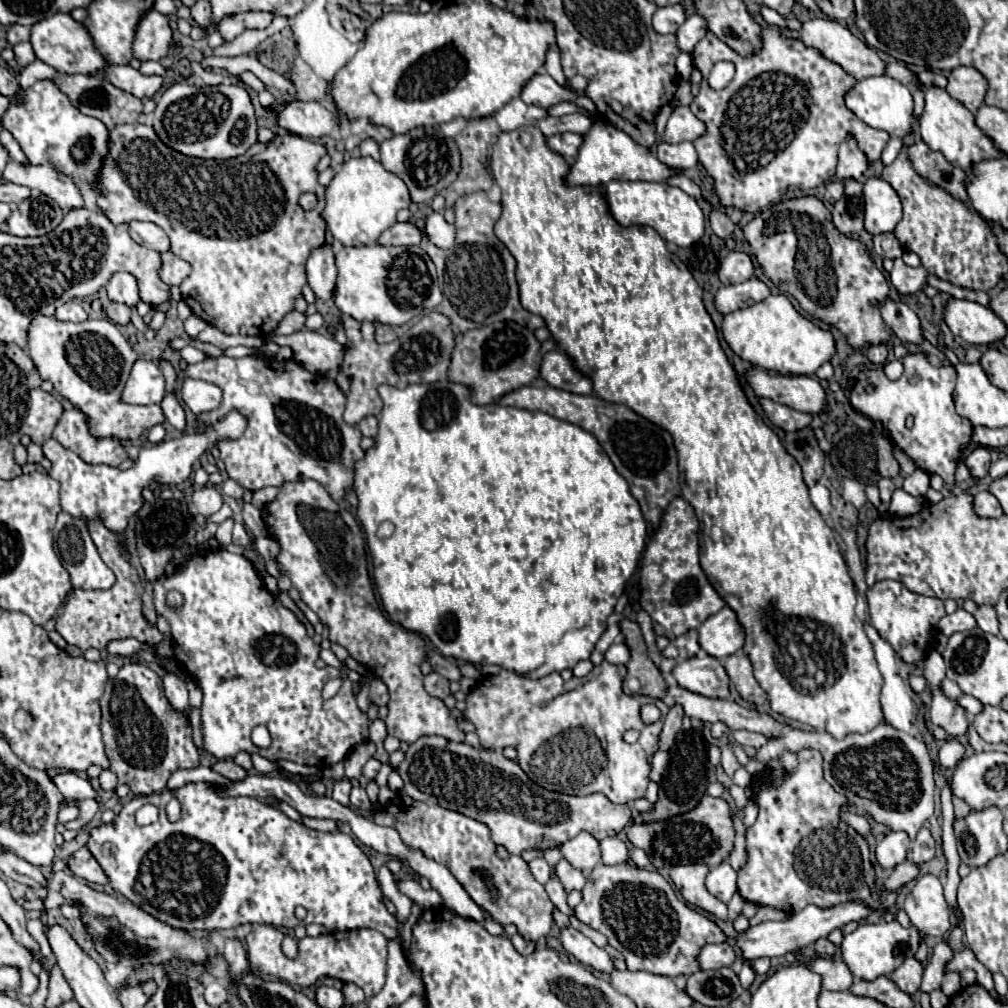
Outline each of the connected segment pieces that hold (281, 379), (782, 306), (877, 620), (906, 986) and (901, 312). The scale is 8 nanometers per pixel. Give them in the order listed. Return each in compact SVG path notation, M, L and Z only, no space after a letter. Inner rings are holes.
M263 356L205 358L199 364L189 364L183 370L183 376L211 382L223 390L221 406L213 412L199 414L199 426L213 426L231 410L239 410L247 418L247 428L239 440L217 442L229 478L245 490L253 492L283 482L313 478L335 502L341 502L345 486L353 486L353 464L363 458L363 450L359 448L361 434L343 420L345 394L337 384L303 370L295 360L287 360L285 366ZM289 412L293 414L289 416ZM297 418L299 432L293 426Z
M771 294L749 308L727 314L721 332L725 342L739 358L751 362L753 366L779 374L811 376L823 362L827 362L835 354L833 336L827 330L817 328L811 320L803 318L783 294Z
M881 580L875 582L873 588L867 590L871 624L879 632L883 640L887 640L895 652L907 664L917 664L927 650L931 650L935 642L935 622L945 616L943 602L939 598L923 598L911 590L907 590L901 582Z
M907 958L891 976L889 976L905 994L915 994L921 986L923 964L917 958Z
M887 300L885 306L881 308L883 320L889 324L889 328L893 330L893 334L907 344L915 344L921 346L923 344L923 332L921 332L921 324L919 324L919 316L903 302L893 302Z

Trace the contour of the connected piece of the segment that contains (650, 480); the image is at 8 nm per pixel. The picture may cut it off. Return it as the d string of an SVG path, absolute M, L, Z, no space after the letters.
M529 384L521 386L497 400L499 406L515 406L525 410L539 410L549 416L555 416L559 420L567 420L571 424L577 424L585 430L589 430L599 444L603 446L605 454L613 462L615 470L631 484L631 494L637 498L643 516L649 520L651 528L655 530L659 526L659 516L671 502L671 498L681 496L679 488L679 470L677 470L677 456L673 448L671 436L663 428L655 428L649 420L641 418L633 410L629 410L623 404L609 404L601 398L589 394L579 396L571 394L547 384Z

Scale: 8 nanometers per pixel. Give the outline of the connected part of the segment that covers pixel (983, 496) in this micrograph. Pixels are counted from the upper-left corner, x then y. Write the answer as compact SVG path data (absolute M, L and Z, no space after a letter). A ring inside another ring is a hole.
M985 490L977 492L973 496L973 508L979 518L1001 518L1003 516L1003 510L1001 510L997 498Z

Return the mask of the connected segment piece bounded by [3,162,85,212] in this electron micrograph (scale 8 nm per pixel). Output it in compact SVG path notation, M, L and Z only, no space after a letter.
M9 162L3 172L3 180L51 196L61 206L63 212L85 208L85 202L77 186L71 182L71 178L63 178L63 174L55 174L53 166L19 166L17 162Z

